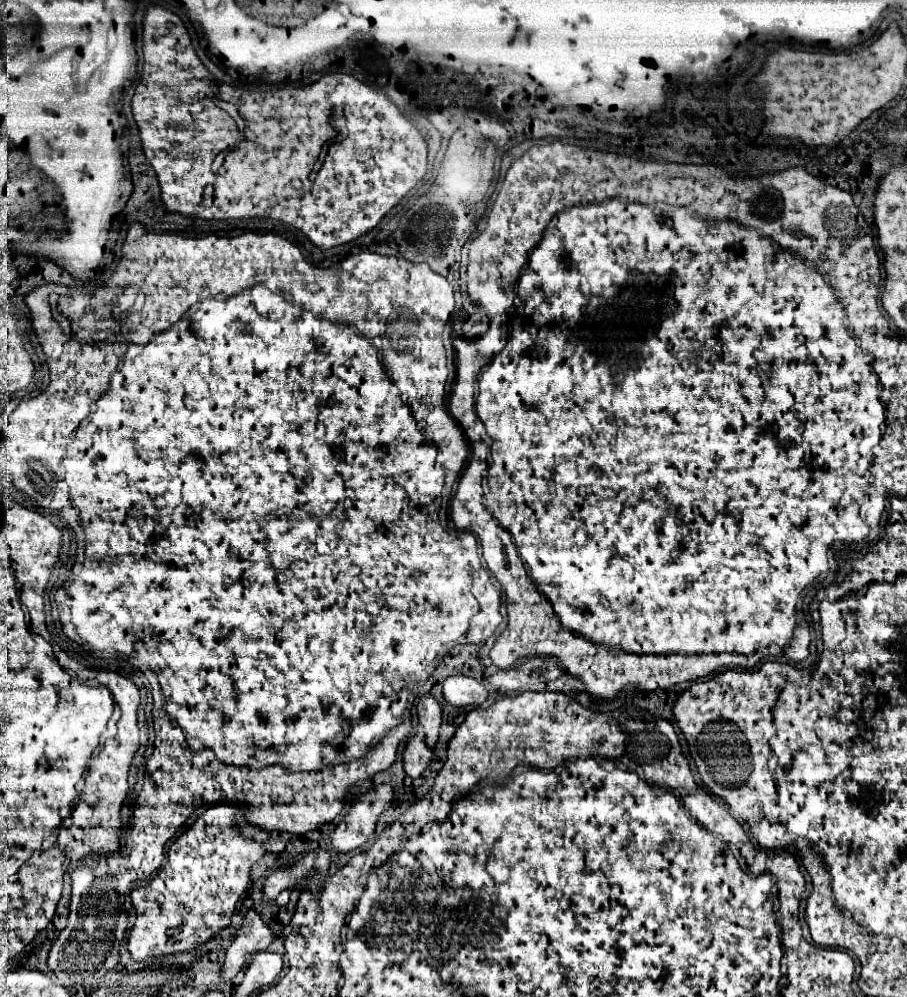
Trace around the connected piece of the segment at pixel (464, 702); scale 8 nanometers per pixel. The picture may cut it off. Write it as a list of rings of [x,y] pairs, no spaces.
[[[464,675],[448,677],[442,687],[446,701],[456,707],[468,707],[468,705],[478,707],[486,703],[486,699],[490,697],[490,691],[486,691],[474,677],[464,677]]]

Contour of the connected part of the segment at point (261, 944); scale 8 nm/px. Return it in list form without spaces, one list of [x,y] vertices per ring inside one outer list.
[[[250,909],[242,921],[242,927],[238,929],[234,941],[226,949],[226,961],[222,967],[222,977],[232,979],[238,975],[242,967],[250,961],[250,957],[258,951],[268,949],[268,945],[274,941],[272,929],[262,921],[260,913],[256,909]]]

